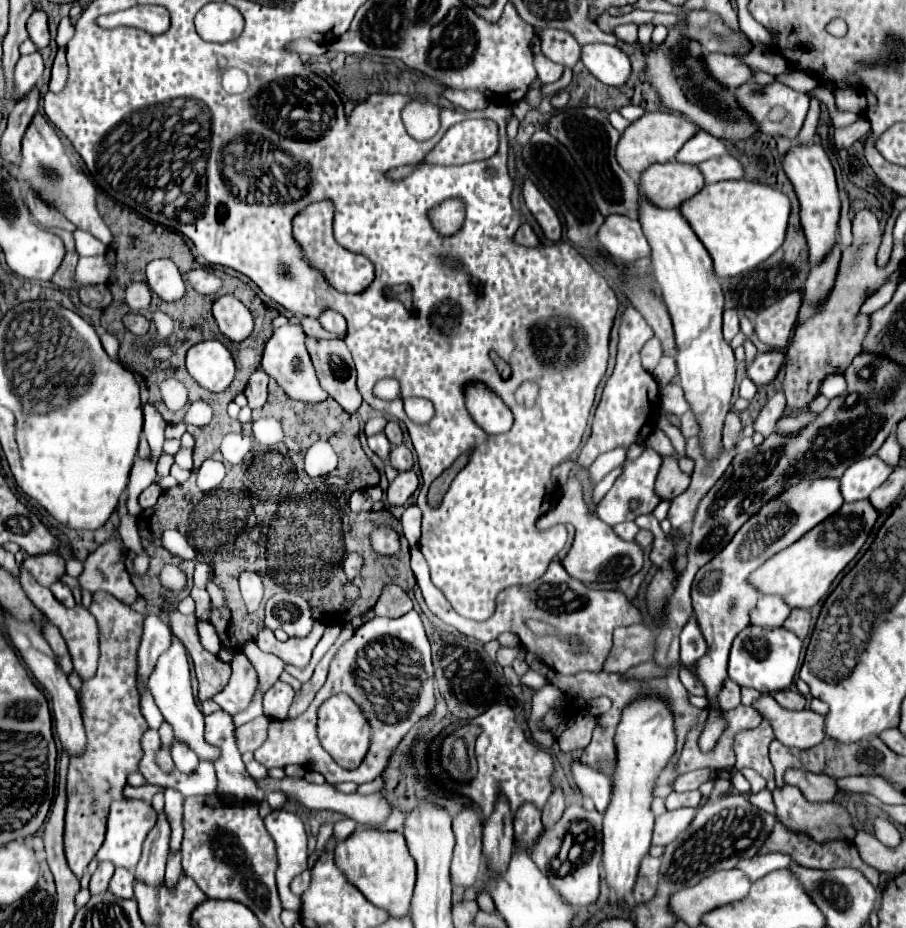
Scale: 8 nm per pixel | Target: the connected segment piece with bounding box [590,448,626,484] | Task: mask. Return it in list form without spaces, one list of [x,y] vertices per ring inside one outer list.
[[[616,448],[616,450],[610,450],[606,454],[600,454],[596,458],[596,462],[590,466],[590,474],[592,474],[592,484],[598,484],[612,468],[620,466],[624,462],[624,456],[626,454],[626,448]]]

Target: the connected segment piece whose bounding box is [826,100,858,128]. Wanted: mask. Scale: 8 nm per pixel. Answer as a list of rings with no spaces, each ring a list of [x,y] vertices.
[[[830,100],[830,104],[826,104],[826,108],[828,108],[828,112],[830,112],[830,118],[832,118],[832,126],[834,128],[846,128],[846,126],[850,126],[858,116],[856,114],[852,114],[852,112],[842,112],[842,110],[838,110],[838,106],[834,106],[834,100]]]

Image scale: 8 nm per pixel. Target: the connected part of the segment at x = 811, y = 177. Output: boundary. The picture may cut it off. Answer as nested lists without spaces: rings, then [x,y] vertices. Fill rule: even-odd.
[[[794,142],[792,148],[786,152],[786,156],[782,158],[782,166],[786,176],[794,184],[796,196],[800,200],[800,220],[810,246],[810,264],[816,264],[832,250],[836,242],[836,230],[838,230],[838,218],[840,218],[840,198],[838,198],[832,162],[820,144]]]

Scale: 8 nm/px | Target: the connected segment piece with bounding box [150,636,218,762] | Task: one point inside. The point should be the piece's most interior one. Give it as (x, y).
(170, 682)

